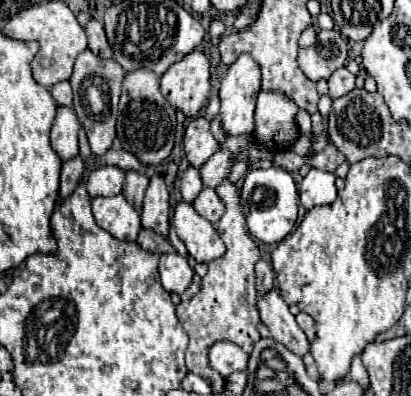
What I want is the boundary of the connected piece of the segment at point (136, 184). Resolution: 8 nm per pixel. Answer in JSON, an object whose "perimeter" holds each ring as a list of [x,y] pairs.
{"perimeter":[[[132,170],[126,172],[126,184],[124,184],[122,194],[134,206],[136,212],[142,210],[142,200],[144,200],[144,192],[146,192],[148,184],[150,184],[148,176],[144,176],[140,172],[132,172]]]}

